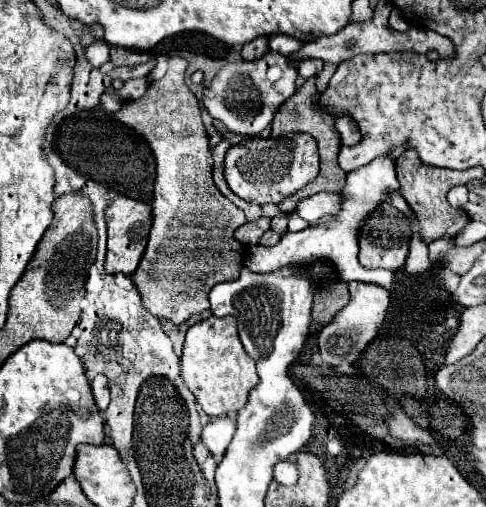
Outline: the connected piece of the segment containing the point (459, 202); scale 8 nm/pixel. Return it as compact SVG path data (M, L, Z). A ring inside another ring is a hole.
M458 185L458 187L452 187L452 189L450 189L450 193L448 193L448 203L450 203L452 207L462 209L462 207L466 205L466 201L468 201L468 189L466 189L464 185Z

